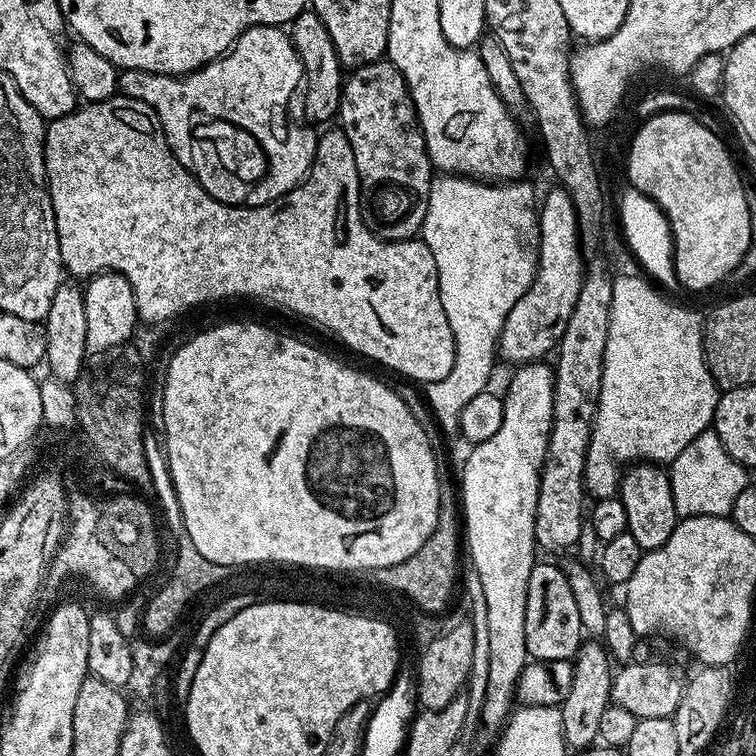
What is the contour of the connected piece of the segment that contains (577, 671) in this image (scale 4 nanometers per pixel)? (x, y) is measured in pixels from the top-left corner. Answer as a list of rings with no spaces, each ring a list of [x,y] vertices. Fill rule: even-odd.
[[[585,642],[579,645],[574,656],[572,681],[568,684],[559,705],[564,727],[564,743],[569,749],[579,750],[593,747],[598,740],[598,721],[602,718],[602,710],[610,707],[614,668],[608,665],[609,653],[600,642]]]

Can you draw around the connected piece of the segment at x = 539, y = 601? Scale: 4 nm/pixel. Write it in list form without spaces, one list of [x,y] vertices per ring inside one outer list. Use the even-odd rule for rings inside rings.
[[[538,562],[532,567],[530,582],[526,590],[526,622],[524,638],[529,657],[536,662],[573,659],[578,640],[572,635],[578,632],[574,598],[568,589],[568,578],[552,564]]]

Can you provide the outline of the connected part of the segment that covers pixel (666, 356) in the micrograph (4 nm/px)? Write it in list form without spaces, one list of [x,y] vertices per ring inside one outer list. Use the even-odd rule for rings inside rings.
[[[617,275],[612,281],[610,330],[608,331],[606,350],[604,351],[600,400],[596,404],[596,416],[592,420],[592,433],[588,439],[588,449],[584,455],[584,491],[589,497],[596,500],[607,500],[617,495],[622,469],[625,466],[631,466],[637,462],[655,462],[657,465],[664,466],[674,458],[678,458],[678,454],[682,454],[682,450],[686,450],[686,446],[690,446],[690,442],[694,442],[694,438],[698,438],[698,434],[709,431],[712,419],[716,413],[716,407],[720,401],[721,389],[716,387],[714,378],[708,369],[708,364],[704,360],[702,316],[699,316],[696,312],[691,312],[688,308],[683,308],[680,304],[671,304],[666,297],[659,296],[651,288],[650,285],[652,284],[643,275],[640,276]]]

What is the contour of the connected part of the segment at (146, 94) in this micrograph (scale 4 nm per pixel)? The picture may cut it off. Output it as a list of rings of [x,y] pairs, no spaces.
[[[271,24],[247,28],[236,39],[231,51],[184,76],[125,68],[120,72],[117,89],[119,95],[140,100],[152,109],[175,163],[190,173],[221,204],[242,206],[238,184],[234,180],[212,182],[210,178],[198,178],[198,172],[190,164],[188,134],[196,134],[198,126],[229,124],[234,126],[234,130],[246,134],[250,140],[260,140],[264,154],[272,162],[272,168],[264,180],[260,174],[254,176],[254,184],[258,184],[258,188],[248,196],[248,206],[255,206],[267,200],[280,199],[295,188],[313,167],[317,133],[312,133],[308,128],[288,128],[288,103],[296,87],[299,84],[301,87],[305,76],[304,64],[296,53],[291,35],[283,27]]]

